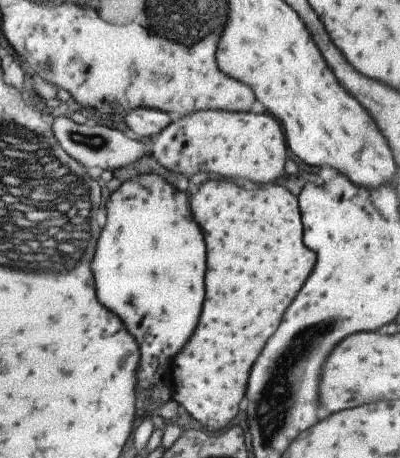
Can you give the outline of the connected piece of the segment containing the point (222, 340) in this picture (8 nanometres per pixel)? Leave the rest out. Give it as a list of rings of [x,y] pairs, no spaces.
[[[212,177],[201,183],[197,193],[189,196],[189,211],[191,211],[191,217],[195,219],[195,223],[199,225],[201,229],[201,235],[205,239],[205,245],[207,245],[207,271],[205,271],[205,301],[203,301],[203,311],[201,311],[201,321],[197,323],[197,329],[193,331],[193,339],[185,343],[185,349],[181,349],[181,353],[177,355],[177,359],[173,361],[173,367],[171,369],[170,380],[170,397],[175,403],[175,406],[182,406],[185,411],[193,418],[197,423],[201,423],[204,429],[209,433],[217,433],[221,429],[227,427],[227,423],[237,415],[237,407],[239,401],[245,395],[247,378],[249,370],[259,353],[261,348],[265,345],[267,338],[277,329],[279,325],[279,319],[283,317],[285,309],[291,305],[293,297],[297,295],[297,291],[301,289],[307,275],[311,273],[313,265],[315,265],[315,255],[311,253],[310,249],[305,249],[303,245],[303,231],[301,225],[301,214],[299,213],[297,198],[291,195],[287,189],[279,187],[279,185],[255,185],[255,187],[244,188],[238,185],[233,185],[232,181],[228,179]]]

